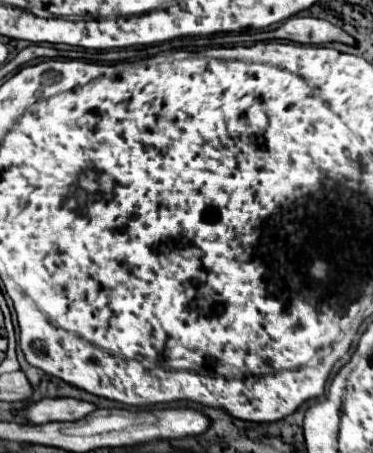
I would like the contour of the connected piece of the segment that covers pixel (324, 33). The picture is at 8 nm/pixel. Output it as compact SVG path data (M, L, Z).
M300 16L286 20L276 30L268 30L266 38L290 40L298 44L326 44L326 42L342 42L348 46L356 44L356 40L348 32L344 32L342 28L334 24L326 20L318 20L318 18L300 18Z

